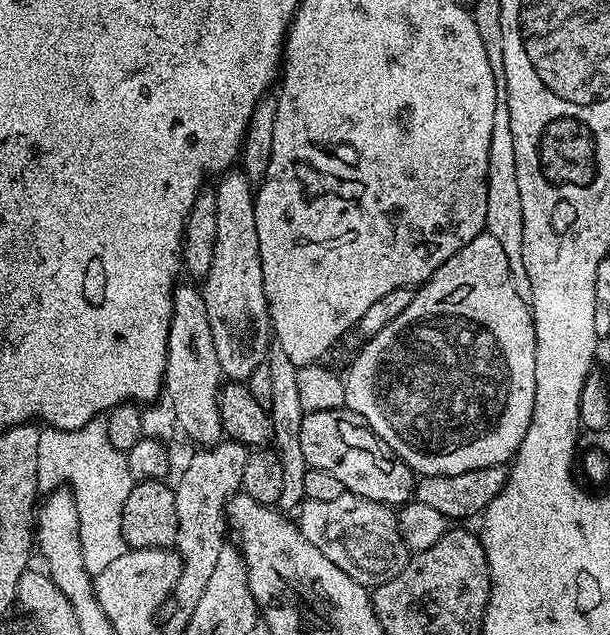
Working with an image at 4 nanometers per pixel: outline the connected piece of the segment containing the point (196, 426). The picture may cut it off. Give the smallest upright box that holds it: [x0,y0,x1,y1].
[163,284,225,447]

